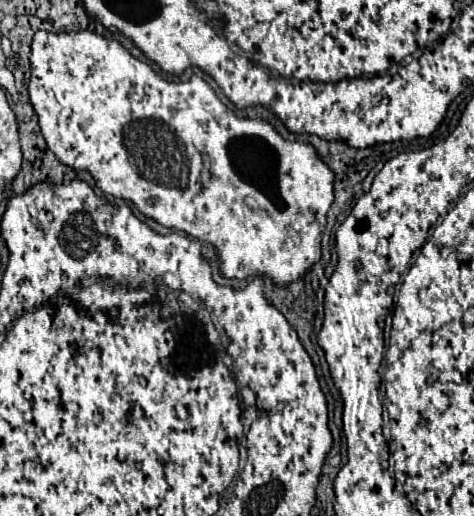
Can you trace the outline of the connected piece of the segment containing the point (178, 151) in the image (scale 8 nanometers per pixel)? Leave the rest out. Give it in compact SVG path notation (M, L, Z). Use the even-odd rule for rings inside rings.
M38 31L32 41L32 77L28 83L30 103L38 115L40 131L50 147L52 153L56 153L58 161L76 169L76 171L90 171L96 179L98 187L104 193L110 193L114 197L122 197L126 201L132 201L146 217L156 219L158 223L166 227L174 227L178 231L184 231L200 241L210 241L220 255L220 271L228 279L246 279L248 275L264 273L274 283L292 283L298 277L302 277L318 259L320 259L320 235L326 225L326 213L334 201L332 185L334 185L334 173L322 163L318 153L308 143L290 143L282 139L270 123L262 119L240 119L236 117L226 105L216 97L214 89L198 75L192 75L186 83L170 83L164 77L160 77L148 63L138 61L130 55L118 41L106 39L102 35L96 35L92 31L78 31L78 33L46 33Z

